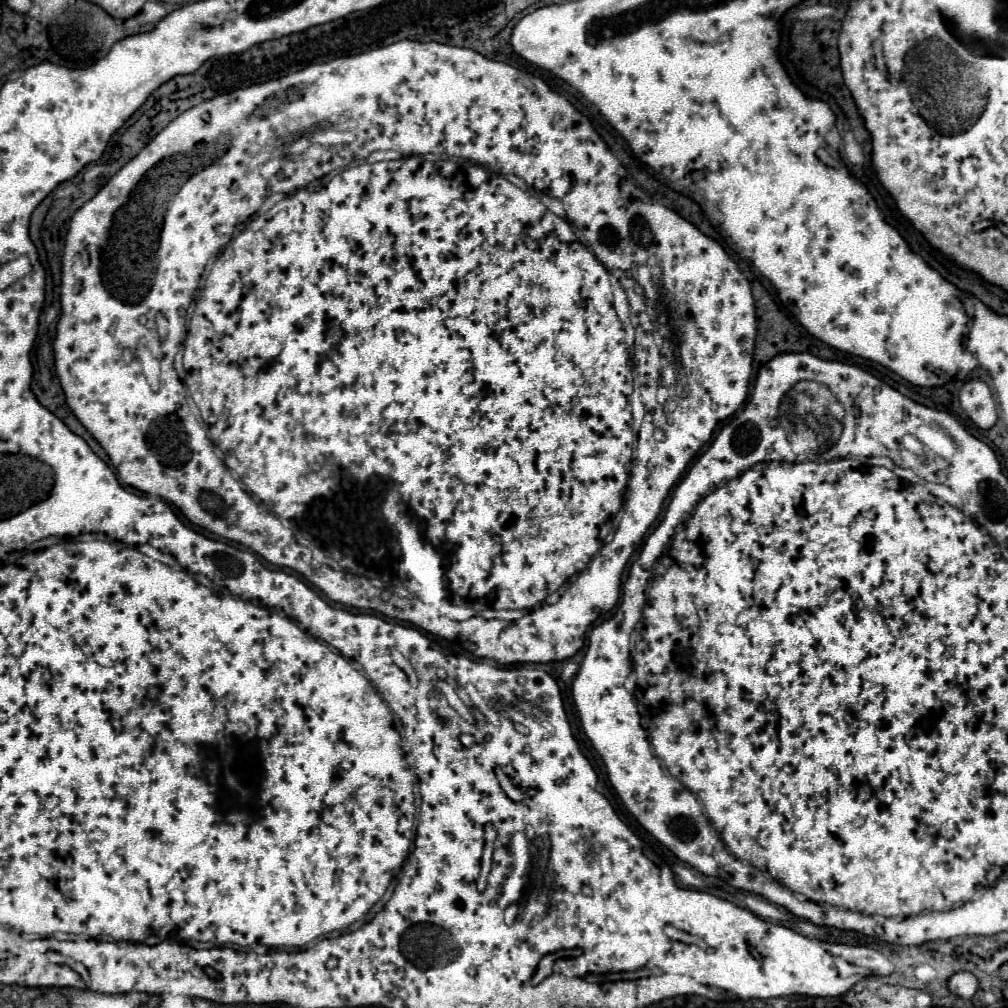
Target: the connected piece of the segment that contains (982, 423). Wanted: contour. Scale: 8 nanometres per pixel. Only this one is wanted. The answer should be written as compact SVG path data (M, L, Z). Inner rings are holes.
M970 379L960 389L960 405L966 415L980 427L990 429L996 423L996 403L990 387L980 379Z

